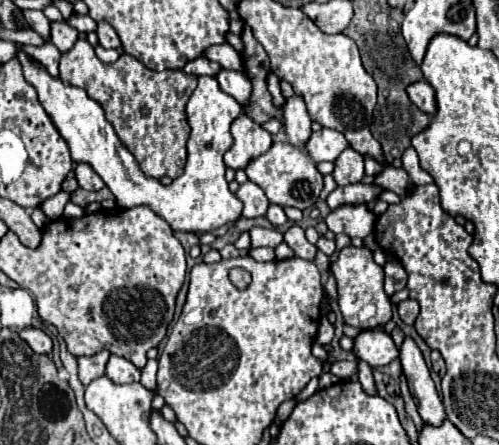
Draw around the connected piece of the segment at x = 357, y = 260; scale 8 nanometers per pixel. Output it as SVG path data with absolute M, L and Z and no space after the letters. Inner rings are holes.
M346 246L340 250L340 256L338 260L330 266L330 272L334 274L336 278L336 284L338 284L338 306L340 306L340 312L344 316L344 322L354 326L354 328L374 328L374 326L380 326L380 322L388 322L392 318L392 302L390 298L386 296L384 292L384 270L382 266L378 266L372 258L372 250L368 248L354 248L354 246ZM364 304L376 304L378 312L372 320L368 322L360 322L358 320L358 312Z

